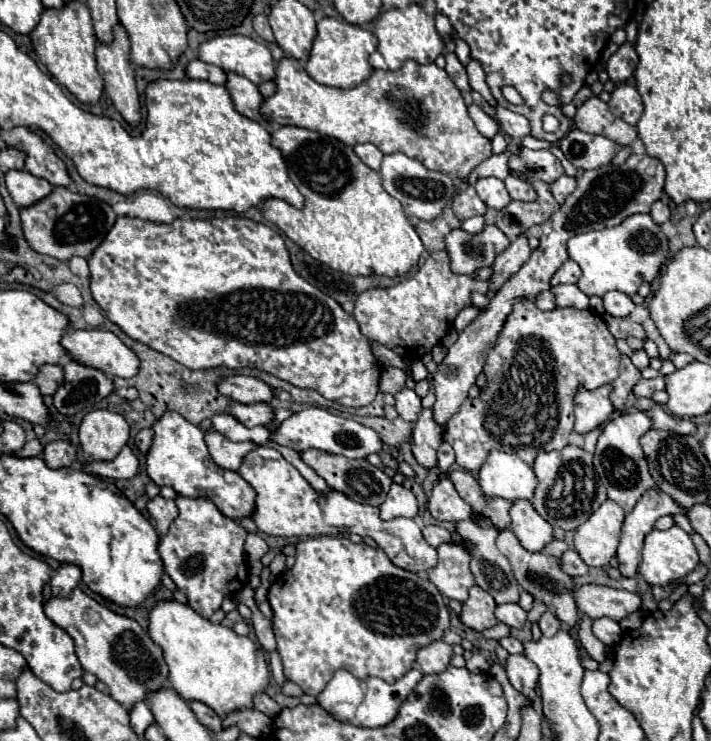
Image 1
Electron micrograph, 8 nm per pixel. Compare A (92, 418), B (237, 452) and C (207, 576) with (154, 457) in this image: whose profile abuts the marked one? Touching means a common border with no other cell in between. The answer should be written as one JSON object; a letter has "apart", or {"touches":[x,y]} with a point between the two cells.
{"A":"apart","B":{"touches":[213,458]},"C":{"touches":[213,503]}}

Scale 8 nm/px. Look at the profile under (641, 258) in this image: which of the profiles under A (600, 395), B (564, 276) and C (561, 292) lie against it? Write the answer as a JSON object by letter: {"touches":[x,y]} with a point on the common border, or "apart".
{"A":"apart","B":{"touches":[579,267]},"C":{"touches":[581,290]}}

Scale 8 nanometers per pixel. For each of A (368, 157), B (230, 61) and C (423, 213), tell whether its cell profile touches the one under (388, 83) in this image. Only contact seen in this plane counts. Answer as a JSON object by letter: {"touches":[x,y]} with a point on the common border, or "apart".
{"A":{"touches":[373,145]},"B":{"touches":[275,72]},"C":{"touches":[422,163]}}

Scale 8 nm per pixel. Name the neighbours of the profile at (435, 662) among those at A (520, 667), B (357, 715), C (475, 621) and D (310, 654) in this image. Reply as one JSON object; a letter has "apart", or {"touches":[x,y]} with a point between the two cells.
{"A":"apart","B":{"touches":[420,669]},"C":"apart","D":{"touches":[422,647]}}

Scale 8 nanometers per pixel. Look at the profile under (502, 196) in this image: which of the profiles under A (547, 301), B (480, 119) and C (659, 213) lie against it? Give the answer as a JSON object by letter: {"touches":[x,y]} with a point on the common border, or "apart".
{"A":"apart","B":"apart","C":"apart"}

